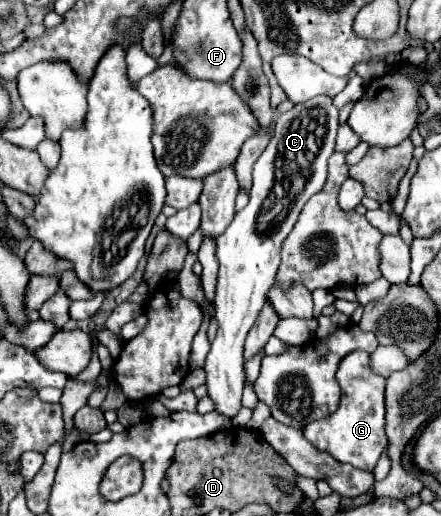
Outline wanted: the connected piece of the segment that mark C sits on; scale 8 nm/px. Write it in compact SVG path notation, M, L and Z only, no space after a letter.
M317 96L277 118L273 138L253 168L249 204L235 214L231 226L217 238L219 274L213 304L219 330L211 344L205 372L207 394L213 398L217 410L229 418L235 418L241 408L245 336L255 324L269 288L275 284L283 240L293 230L305 202L325 184L327 158L335 148L337 116L339 112L331 104L331 98Z

